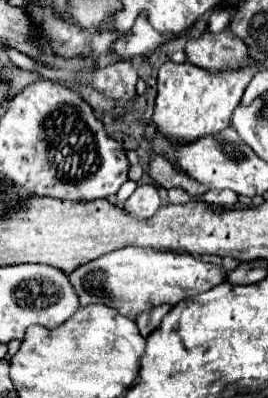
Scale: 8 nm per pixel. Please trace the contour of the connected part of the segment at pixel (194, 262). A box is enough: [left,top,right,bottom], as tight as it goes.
[68,247,226,319]

